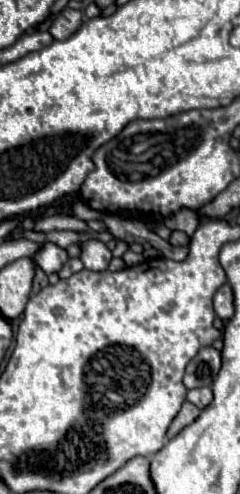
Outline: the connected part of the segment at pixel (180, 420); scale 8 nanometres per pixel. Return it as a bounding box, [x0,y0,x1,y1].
[167,402,201,438]

